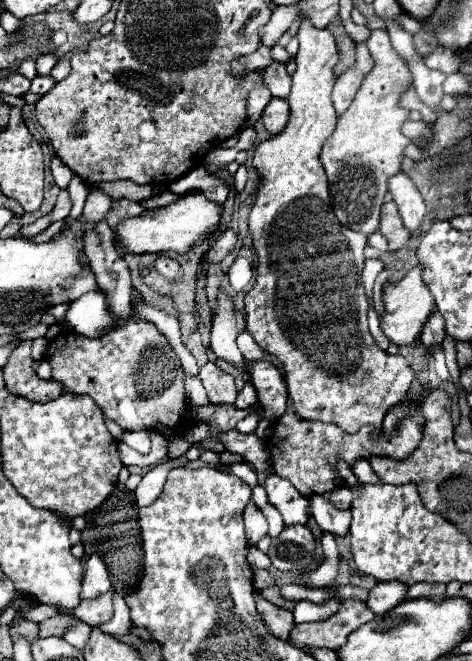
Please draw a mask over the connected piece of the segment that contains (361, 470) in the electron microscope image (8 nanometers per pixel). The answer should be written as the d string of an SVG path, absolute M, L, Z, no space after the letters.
M362 460L362 464L358 464L358 468L354 468L354 474L356 474L356 478L358 478L360 482L364 482L364 484L384 484L384 482L374 474L372 466L366 464L366 460Z

